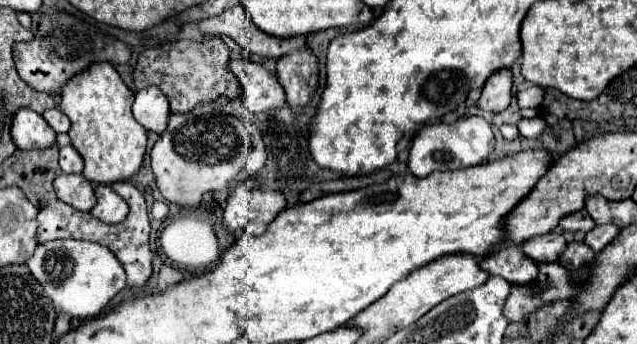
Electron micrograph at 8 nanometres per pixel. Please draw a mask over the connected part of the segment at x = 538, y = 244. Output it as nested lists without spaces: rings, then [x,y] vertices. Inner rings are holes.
[[[550,231],[546,235],[538,235],[538,237],[532,237],[528,239],[524,245],[522,245],[522,251],[538,261],[538,263],[544,263],[544,261],[558,261],[562,251],[566,249],[564,245],[564,235],[560,231]]]

